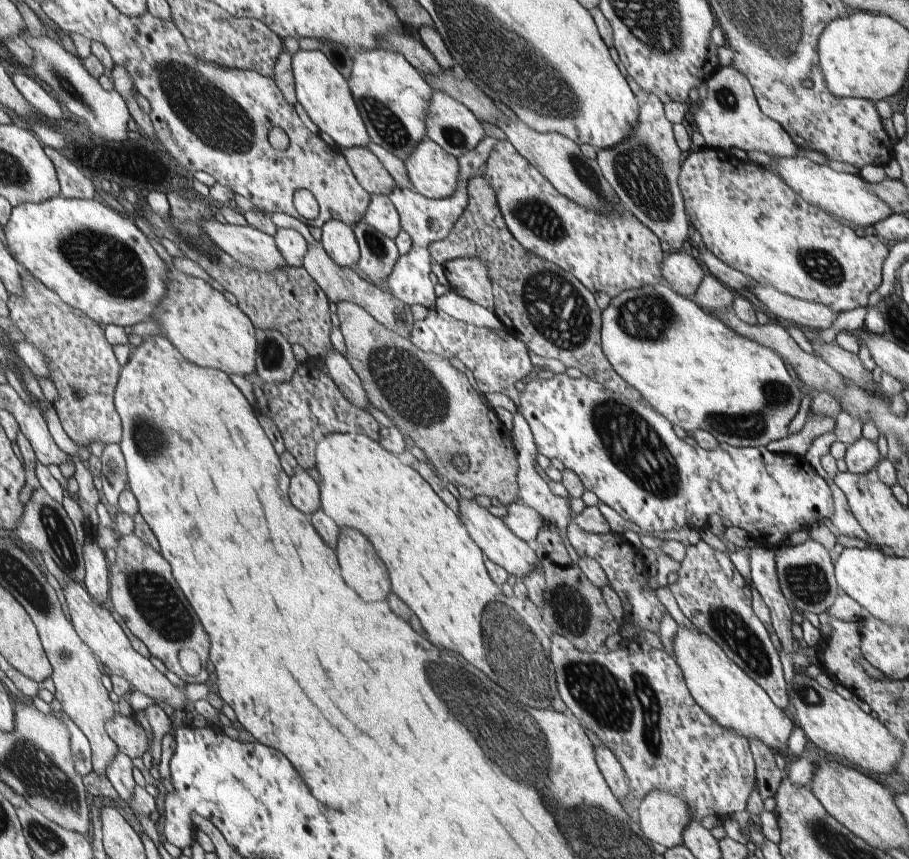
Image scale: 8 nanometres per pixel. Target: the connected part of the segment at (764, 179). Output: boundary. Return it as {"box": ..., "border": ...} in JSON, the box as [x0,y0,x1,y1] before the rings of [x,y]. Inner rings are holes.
{"box":[681,146,890,313],"border":[[[705,146],[702,149],[696,150],[696,152],[692,152],[692,154],[688,154],[688,158],[686,158],[685,164],[682,166],[681,188],[682,195],[686,200],[686,214],[689,215],[690,224],[702,235],[702,245],[706,246],[706,248],[708,248],[716,258],[722,260],[724,264],[736,269],[738,272],[742,272],[742,274],[746,275],[749,279],[756,280],[756,282],[760,282],[760,284],[768,284],[776,288],[778,292],[788,294],[793,298],[828,306],[828,308],[832,308],[832,310],[836,310],[838,313],[859,307],[867,307],[869,299],[871,299],[870,295],[873,294],[882,283],[882,266],[884,265],[884,260],[886,260],[888,254],[890,254],[890,244],[871,231],[868,231],[864,236],[858,236],[858,234],[854,232],[854,227],[850,226],[847,222],[843,222],[821,208],[808,204],[808,202],[802,200],[792,188],[788,188],[784,180],[782,180],[772,168],[764,168],[752,161],[740,161],[727,152],[714,148],[710,149]]]}

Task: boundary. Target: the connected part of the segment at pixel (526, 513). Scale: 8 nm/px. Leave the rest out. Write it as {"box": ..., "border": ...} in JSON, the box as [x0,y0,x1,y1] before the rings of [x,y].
{"box":[503,502,547,542],"border":[[[522,502],[508,505],[508,512],[503,522],[524,542],[537,540],[537,535],[547,523],[542,514]]]}

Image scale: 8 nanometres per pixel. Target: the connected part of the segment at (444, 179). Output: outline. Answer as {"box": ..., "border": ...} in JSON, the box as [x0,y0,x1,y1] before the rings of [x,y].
{"box":[404,139,458,199],"border":[[[425,139],[416,146],[410,158],[404,160],[408,178],[414,186],[414,191],[422,194],[428,199],[450,198],[456,192],[458,185],[458,159],[449,154],[444,148],[438,146],[436,142]]]}

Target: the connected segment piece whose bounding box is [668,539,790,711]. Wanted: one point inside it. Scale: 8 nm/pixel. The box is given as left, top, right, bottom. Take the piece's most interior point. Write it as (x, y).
(716, 598)

